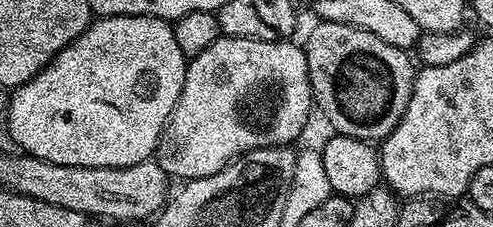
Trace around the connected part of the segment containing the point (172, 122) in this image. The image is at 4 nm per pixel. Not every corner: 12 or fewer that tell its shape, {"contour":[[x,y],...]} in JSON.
{"contour":[[293,40],[188,59],[157,143],[170,179],[284,147],[315,106]]}

